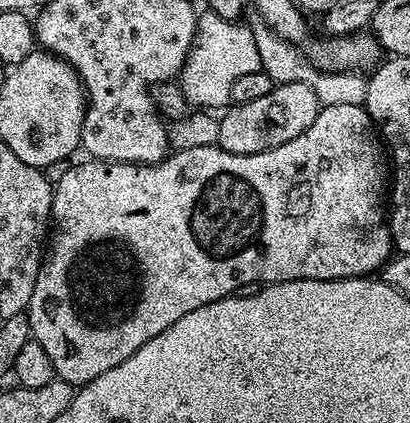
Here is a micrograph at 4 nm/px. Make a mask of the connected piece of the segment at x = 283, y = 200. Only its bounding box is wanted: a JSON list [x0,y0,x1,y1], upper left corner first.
[28,103,392,387]

